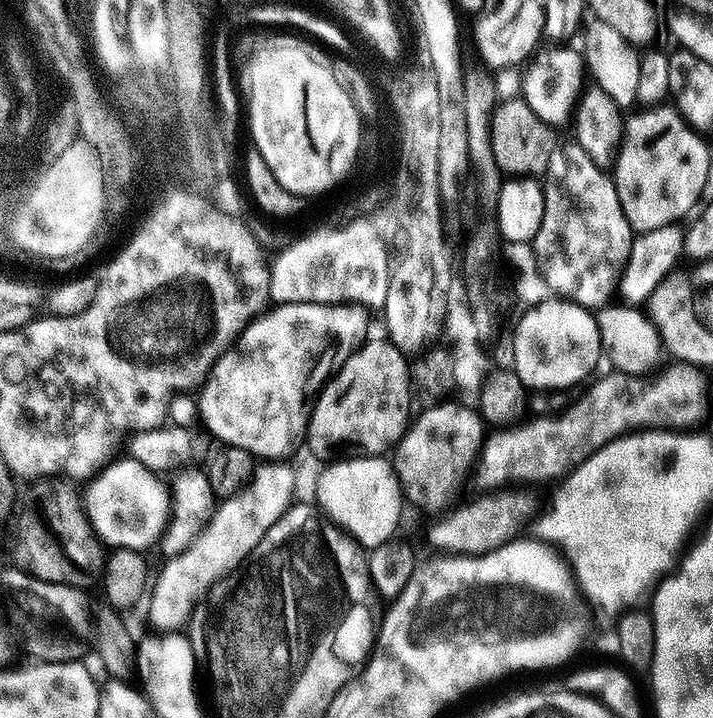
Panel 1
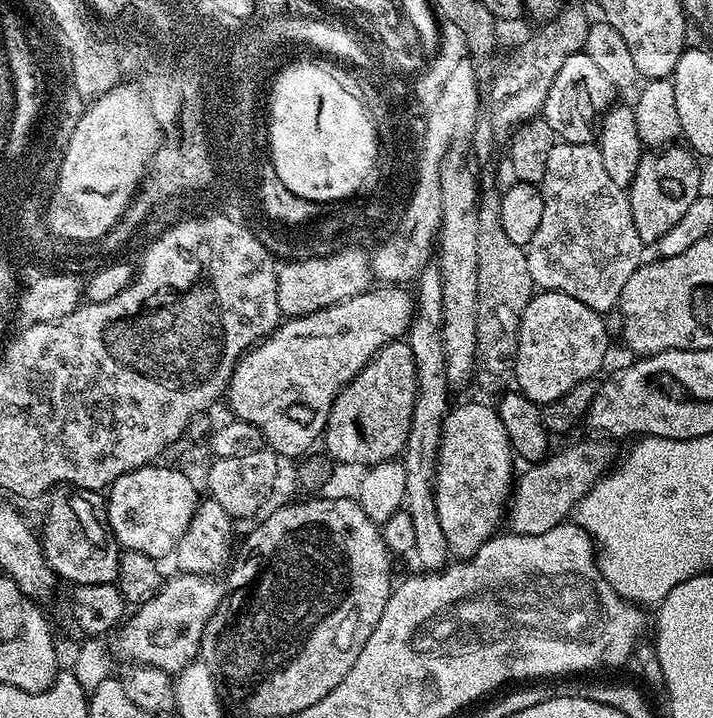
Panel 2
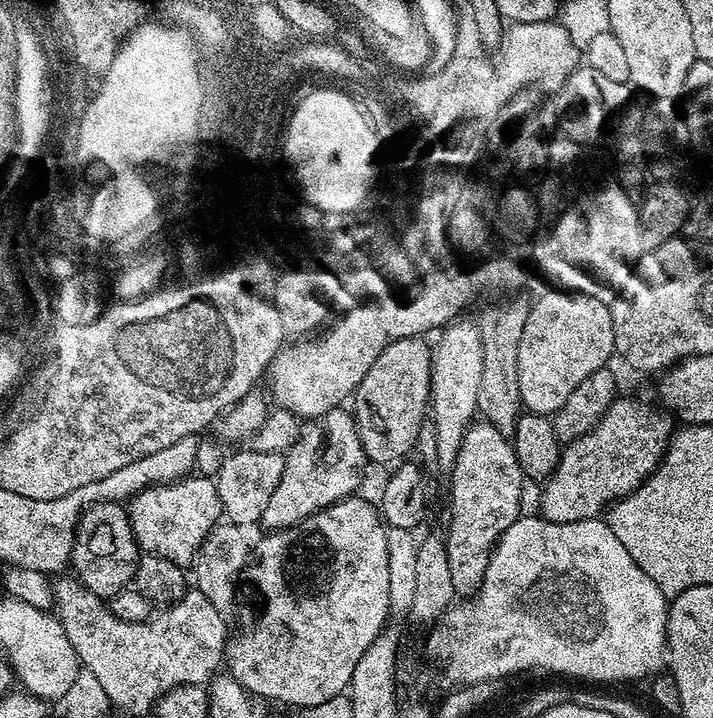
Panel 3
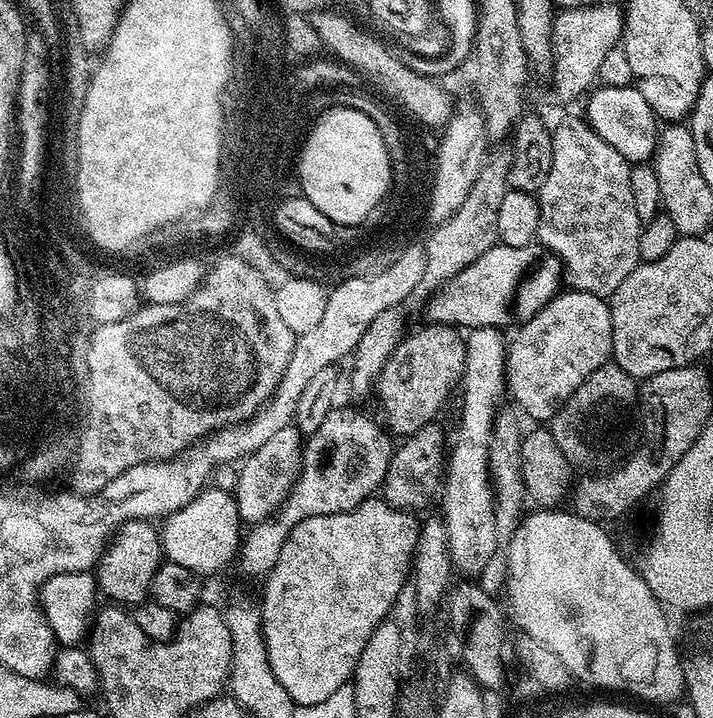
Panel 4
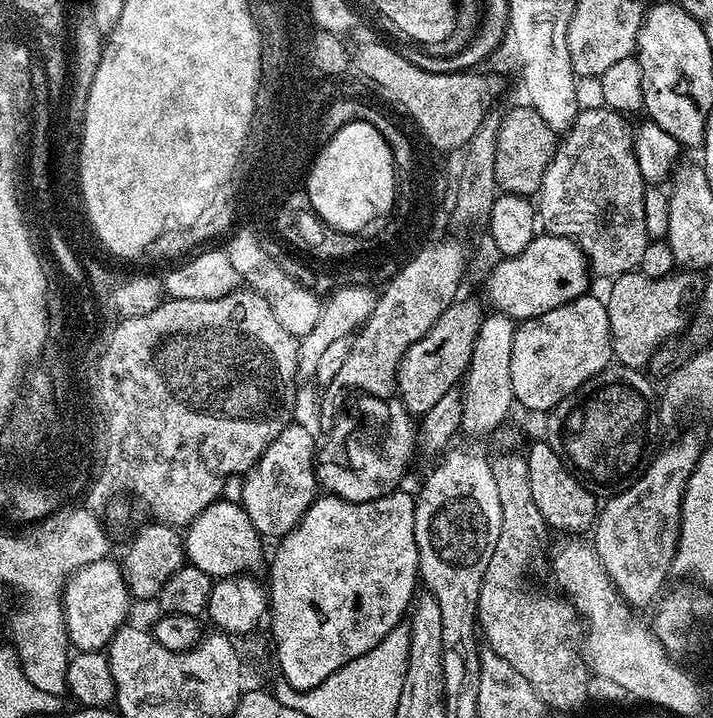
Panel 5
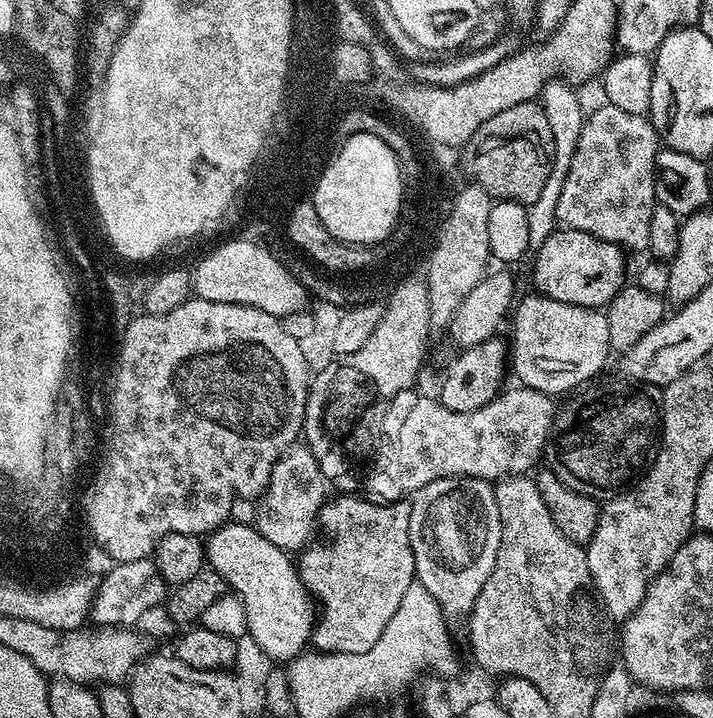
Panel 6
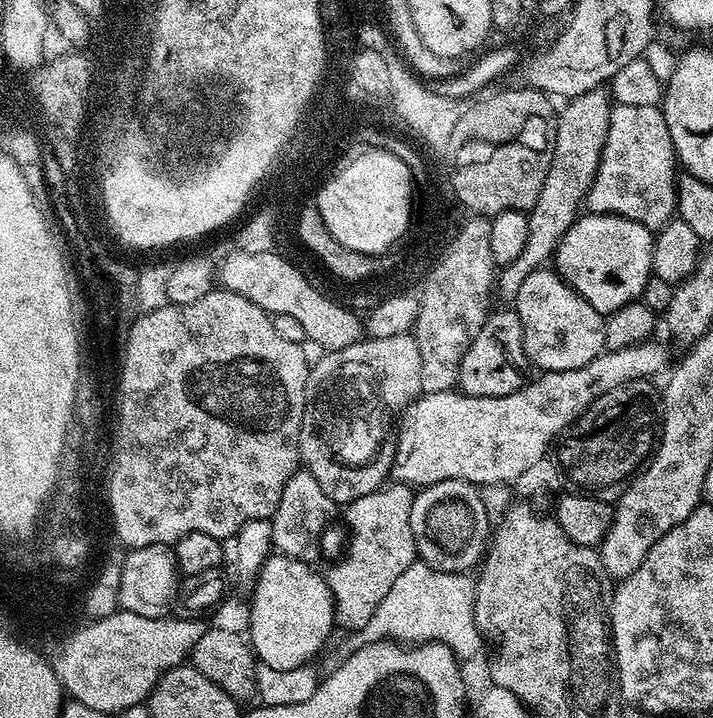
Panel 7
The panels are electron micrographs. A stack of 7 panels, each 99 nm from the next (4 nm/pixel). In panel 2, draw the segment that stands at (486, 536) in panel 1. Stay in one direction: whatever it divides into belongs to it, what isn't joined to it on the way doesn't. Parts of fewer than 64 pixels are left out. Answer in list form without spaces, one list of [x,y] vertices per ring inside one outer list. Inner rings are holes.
[[[592,438],[596,440],[580,440],[577,442],[577,444],[572,444],[569,446],[569,448],[564,448],[561,450],[561,452],[553,451],[551,454],[544,457],[543,460],[540,461],[538,464],[528,464],[527,467],[525,467],[525,472],[515,477],[514,480],[514,487],[512,490],[512,495],[508,501],[508,506],[506,509],[506,524],[509,524],[511,531],[515,533],[517,536],[533,536],[534,534],[546,534],[546,530],[554,530],[554,526],[558,526],[559,524],[565,523],[573,515],[574,509],[577,504],[580,503],[580,499],[585,496],[586,493],[588,493],[589,490],[595,484],[600,481],[601,476],[605,475],[613,467],[614,460],[612,461],[612,456],[608,452],[604,452],[604,444],[605,441],[600,438]]]

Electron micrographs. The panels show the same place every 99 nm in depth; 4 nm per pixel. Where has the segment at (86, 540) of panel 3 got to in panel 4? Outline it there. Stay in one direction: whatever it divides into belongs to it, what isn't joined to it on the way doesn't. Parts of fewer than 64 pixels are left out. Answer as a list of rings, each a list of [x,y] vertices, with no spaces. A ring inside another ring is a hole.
[[[128,520],[112,537],[99,564],[95,565],[99,591],[120,606],[143,604],[149,599],[152,579],[164,559],[164,545],[157,525],[146,520]]]

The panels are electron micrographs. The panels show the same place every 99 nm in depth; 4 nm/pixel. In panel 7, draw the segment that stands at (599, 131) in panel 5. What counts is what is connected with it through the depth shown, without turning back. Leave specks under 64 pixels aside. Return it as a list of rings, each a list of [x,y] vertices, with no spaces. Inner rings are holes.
[[[616,104],[610,114],[606,142],[594,182],[588,191],[589,213],[621,216],[642,226],[659,230],[676,212],[678,161],[666,130],[666,118],[657,106]]]

